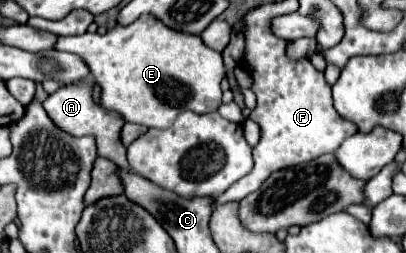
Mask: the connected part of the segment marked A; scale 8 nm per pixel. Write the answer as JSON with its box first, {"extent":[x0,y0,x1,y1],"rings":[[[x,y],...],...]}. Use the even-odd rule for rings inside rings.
{"extent":[44,77,132,171],"rings":[[[86,77],[86,79],[78,81],[78,83],[64,85],[56,93],[48,95],[48,99],[44,101],[44,109],[48,111],[50,119],[60,129],[64,129],[66,133],[76,135],[76,137],[94,135],[100,157],[106,157],[106,159],[114,161],[120,169],[132,171],[130,165],[128,165],[128,161],[126,161],[126,147],[122,145],[122,139],[120,139],[120,131],[122,131],[122,127],[124,127],[126,121],[122,119],[122,115],[118,115],[118,111],[108,111],[108,109],[100,107],[98,103],[94,103],[92,89],[94,89],[94,79],[92,77]]]}

